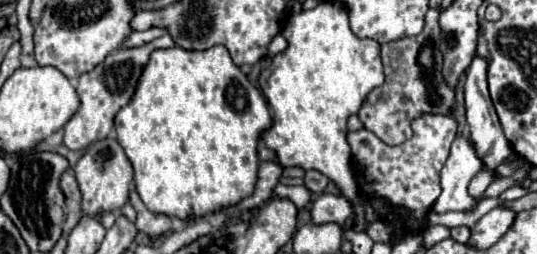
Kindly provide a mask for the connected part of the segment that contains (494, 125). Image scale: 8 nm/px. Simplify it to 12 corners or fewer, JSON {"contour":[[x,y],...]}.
{"contour":[[488,61],[466,71],[470,141],[496,171],[514,153],[488,95]]}

